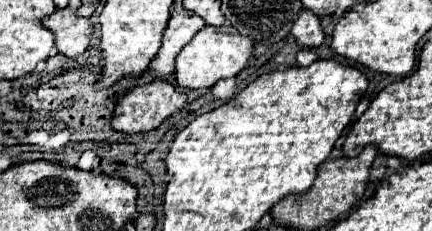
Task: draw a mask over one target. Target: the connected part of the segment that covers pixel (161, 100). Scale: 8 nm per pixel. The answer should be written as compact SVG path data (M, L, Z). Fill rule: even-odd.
M151 81L145 85L137 85L127 91L115 105L115 113L111 119L111 127L123 133L143 133L159 127L171 113L179 111L187 101L187 95L177 93L177 89L167 81Z

